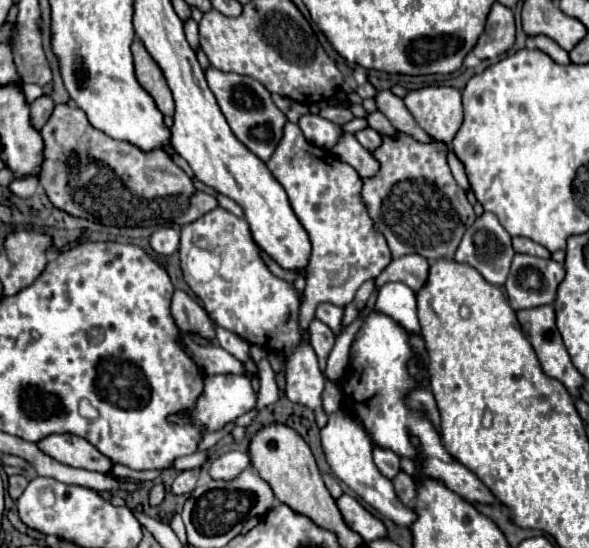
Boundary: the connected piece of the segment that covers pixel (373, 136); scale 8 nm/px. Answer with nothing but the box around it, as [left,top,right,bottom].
[355,128,381,152]

